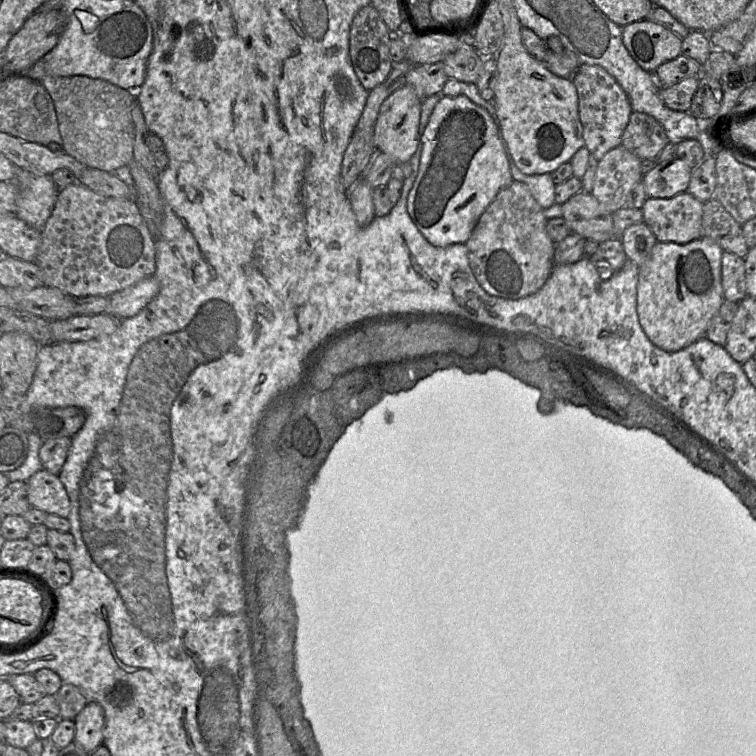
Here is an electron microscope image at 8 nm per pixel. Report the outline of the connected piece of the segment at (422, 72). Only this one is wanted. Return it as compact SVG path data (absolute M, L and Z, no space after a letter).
M443 62L414 65L406 75L405 85L412 86L418 96L425 99L441 93L447 79Z

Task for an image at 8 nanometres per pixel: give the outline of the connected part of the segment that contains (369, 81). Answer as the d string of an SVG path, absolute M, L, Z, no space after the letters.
M371 4L361 8L353 18L349 32L349 56L356 76L367 91L383 83L394 67L390 57L390 30Z

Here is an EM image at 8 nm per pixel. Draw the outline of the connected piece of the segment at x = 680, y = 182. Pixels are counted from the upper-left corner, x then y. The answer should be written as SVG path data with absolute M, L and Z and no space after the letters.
M677 156L657 163L642 176L647 197L671 198L688 188L692 168Z

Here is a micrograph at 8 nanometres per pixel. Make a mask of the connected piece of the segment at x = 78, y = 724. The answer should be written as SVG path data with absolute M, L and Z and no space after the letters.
M89 702L73 720L74 742L91 754L103 744L104 710L96 702Z

